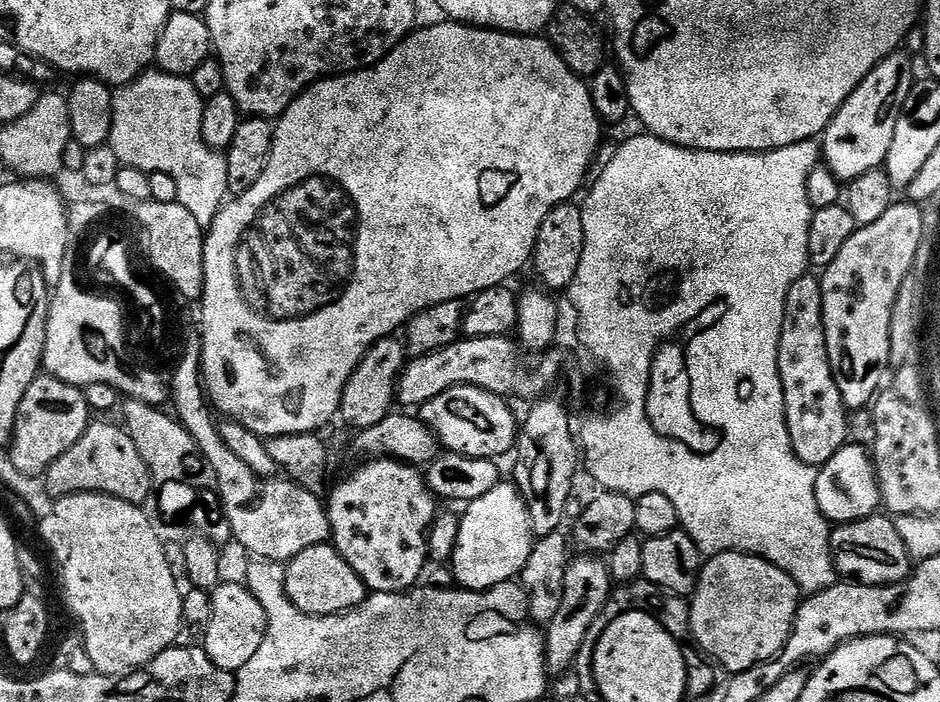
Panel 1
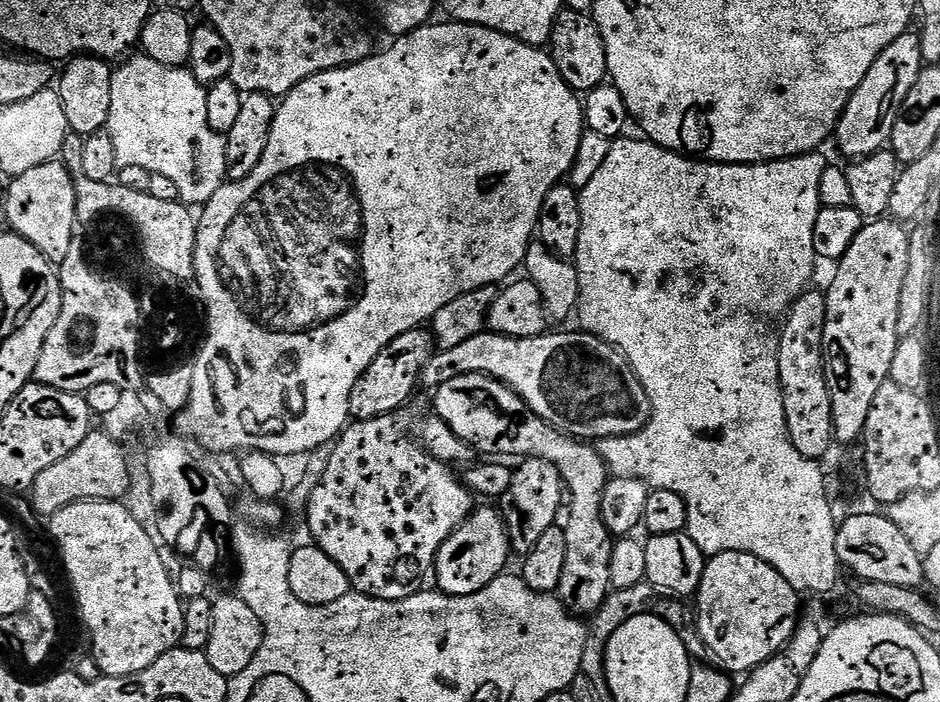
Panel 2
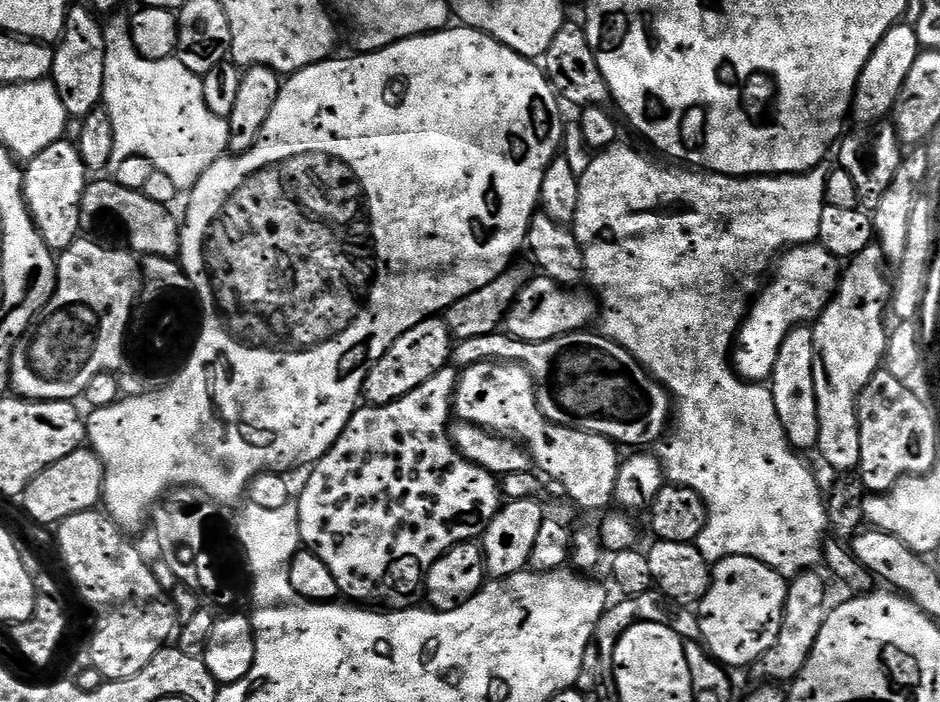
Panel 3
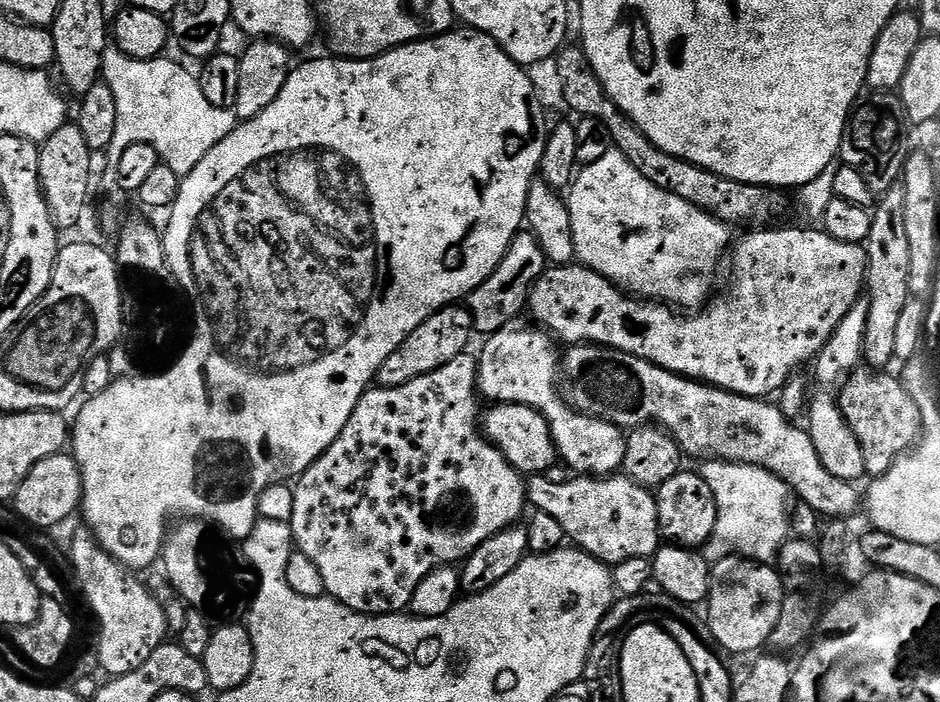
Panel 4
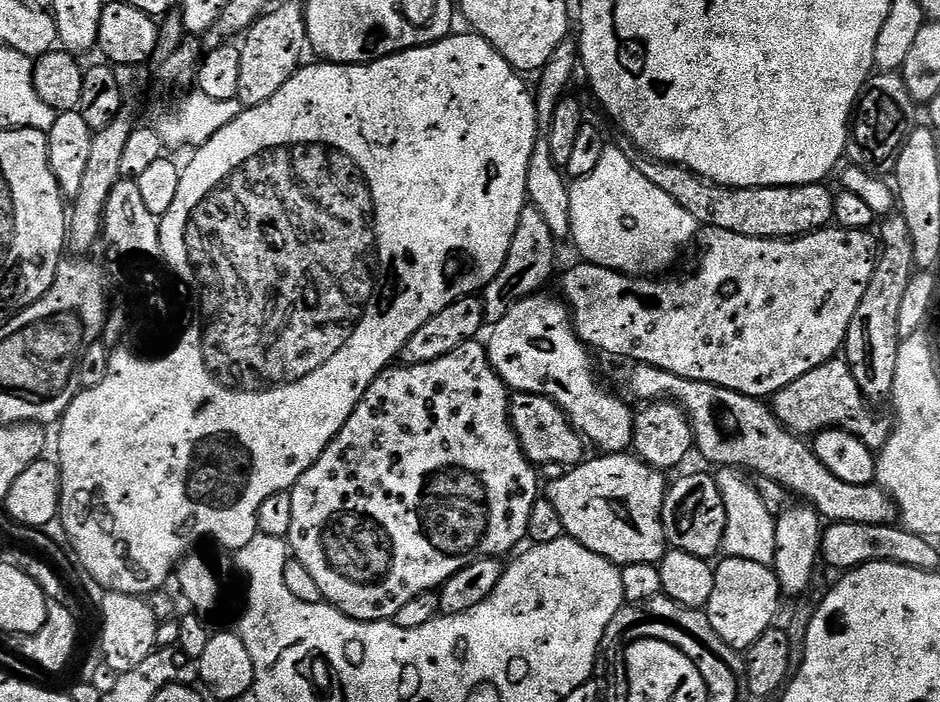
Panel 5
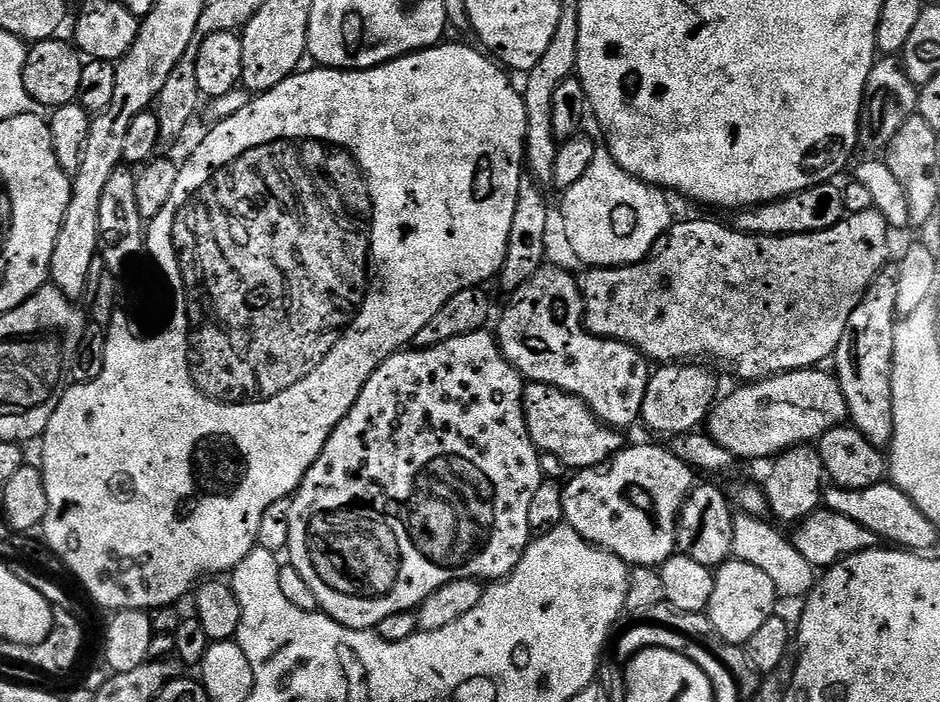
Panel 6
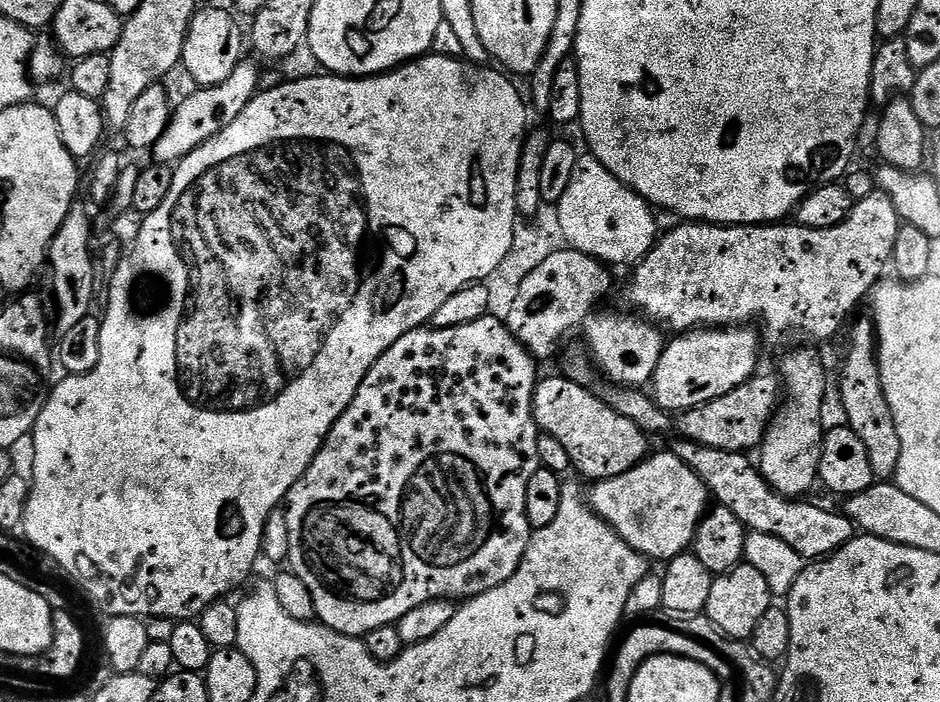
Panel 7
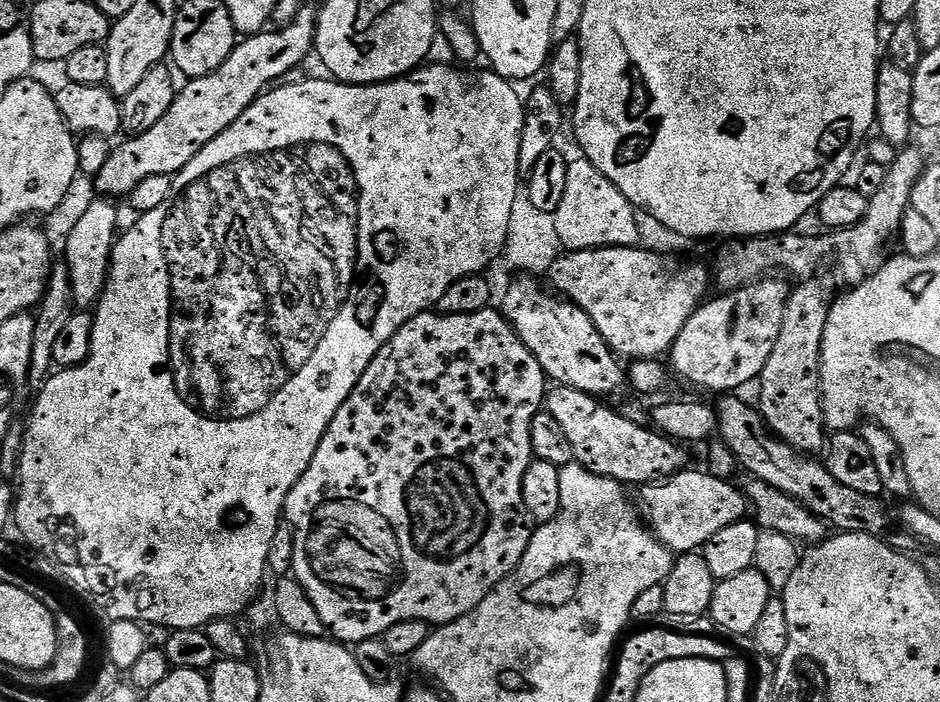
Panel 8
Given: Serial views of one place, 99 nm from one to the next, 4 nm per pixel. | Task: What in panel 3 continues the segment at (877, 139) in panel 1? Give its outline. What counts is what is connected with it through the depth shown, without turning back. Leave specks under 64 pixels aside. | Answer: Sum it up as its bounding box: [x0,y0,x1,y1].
[850,22,922,126]

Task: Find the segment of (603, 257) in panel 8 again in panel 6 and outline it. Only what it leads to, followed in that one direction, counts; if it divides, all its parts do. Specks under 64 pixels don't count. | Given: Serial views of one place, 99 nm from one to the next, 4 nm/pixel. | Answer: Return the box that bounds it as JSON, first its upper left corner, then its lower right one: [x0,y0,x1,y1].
[498,266,650,430]

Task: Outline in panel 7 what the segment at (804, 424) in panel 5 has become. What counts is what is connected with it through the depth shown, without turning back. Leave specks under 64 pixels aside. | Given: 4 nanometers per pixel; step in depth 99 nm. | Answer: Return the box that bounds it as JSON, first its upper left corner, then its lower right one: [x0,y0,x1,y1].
[679,374,782,454]

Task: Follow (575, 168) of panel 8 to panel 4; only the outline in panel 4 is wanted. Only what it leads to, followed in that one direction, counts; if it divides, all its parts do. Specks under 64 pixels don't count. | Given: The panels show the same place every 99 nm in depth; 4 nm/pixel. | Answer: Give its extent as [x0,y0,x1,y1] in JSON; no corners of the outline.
[566,150,734,310]

